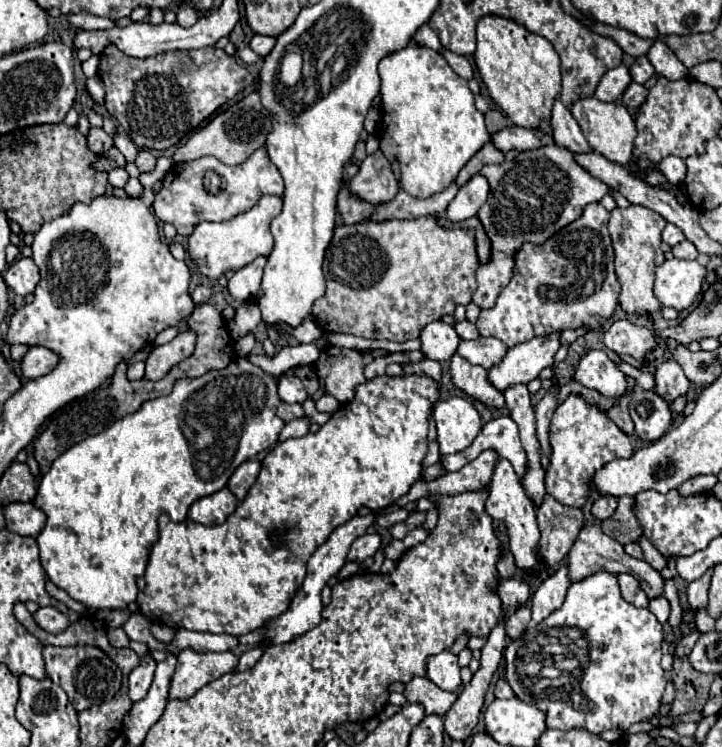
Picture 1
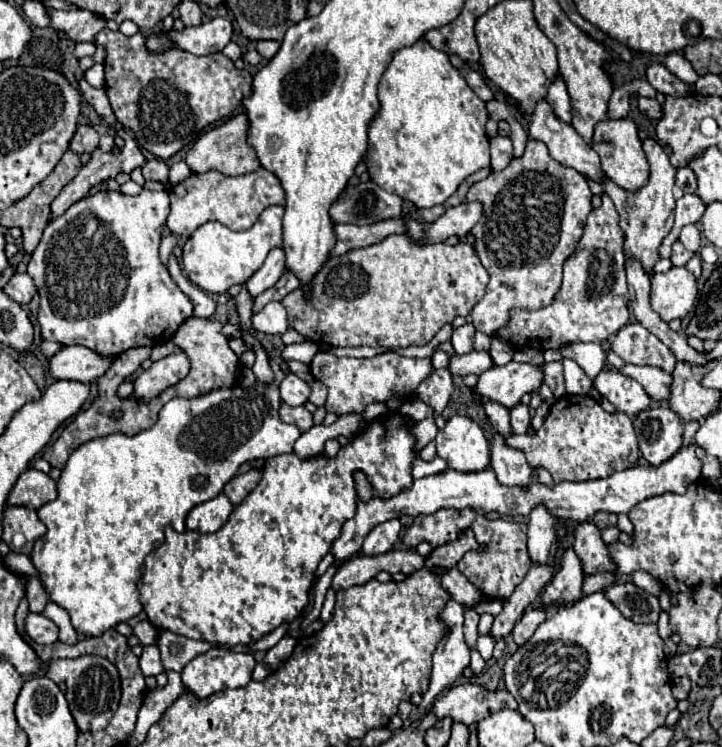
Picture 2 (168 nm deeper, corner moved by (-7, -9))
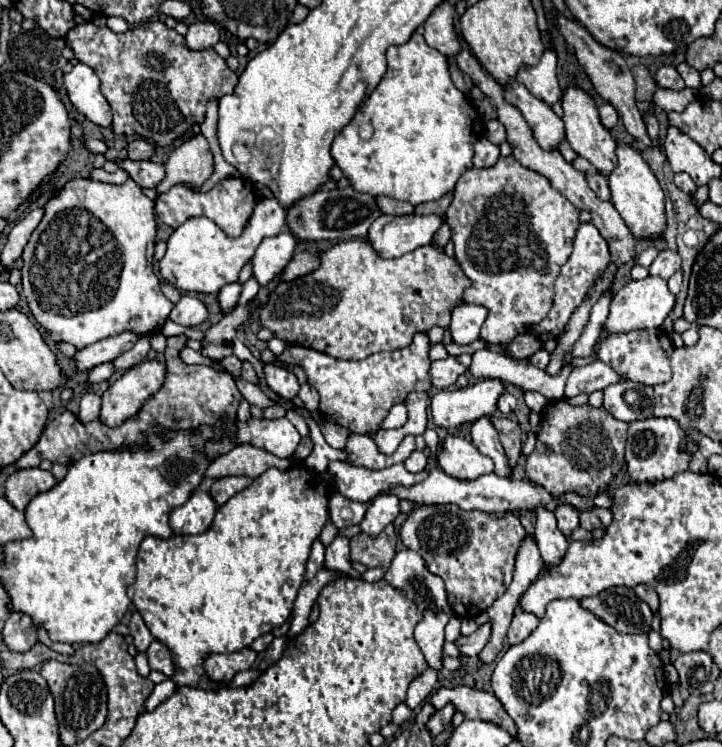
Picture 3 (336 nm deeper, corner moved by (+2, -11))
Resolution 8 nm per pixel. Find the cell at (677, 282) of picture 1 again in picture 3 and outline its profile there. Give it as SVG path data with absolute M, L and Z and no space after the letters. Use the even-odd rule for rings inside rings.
M647 276L643 280L629 280L611 300L609 316L603 328L603 336L613 332L629 332L635 328L659 328L675 306L675 296L669 292L667 280L659 276Z

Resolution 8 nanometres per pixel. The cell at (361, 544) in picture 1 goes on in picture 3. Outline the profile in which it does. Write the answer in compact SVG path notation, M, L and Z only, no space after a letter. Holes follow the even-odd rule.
M379 494L371 502L371 506L369 506L363 522L359 524L359 528L365 534L369 534L371 538L377 538L379 532L397 518L397 514L399 514L399 500L397 500L397 496Z

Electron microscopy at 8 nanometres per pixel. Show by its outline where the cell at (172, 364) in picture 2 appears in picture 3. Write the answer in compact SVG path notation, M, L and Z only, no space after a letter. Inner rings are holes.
M147 360L127 370L103 392L101 422L115 428L135 416L143 402L153 396L165 382L167 368L159 360Z

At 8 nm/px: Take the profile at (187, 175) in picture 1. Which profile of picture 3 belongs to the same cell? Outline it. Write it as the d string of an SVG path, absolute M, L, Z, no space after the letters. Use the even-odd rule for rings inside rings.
M231 176L231 178L225 178L221 180L219 184L215 184L209 192L201 194L201 192L193 192L191 188L183 186L183 184L175 184L169 192L157 196L155 200L155 210L157 210L157 216L163 220L163 224L167 224L169 228L179 228L183 222L187 222L189 218L195 218L195 216L207 216L211 218L217 226L221 226L221 230L227 234L227 236L239 236L249 220L249 216L253 214L253 208L255 204L259 202L259 192L257 188L253 186L251 180L247 178L241 178L241 176Z

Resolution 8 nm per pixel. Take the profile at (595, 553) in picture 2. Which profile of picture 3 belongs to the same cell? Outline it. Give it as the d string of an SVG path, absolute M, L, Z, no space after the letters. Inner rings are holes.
M557 508L555 512L557 518L557 528L565 534L565 538L569 540L571 532L575 528L579 528L579 512L575 508Z

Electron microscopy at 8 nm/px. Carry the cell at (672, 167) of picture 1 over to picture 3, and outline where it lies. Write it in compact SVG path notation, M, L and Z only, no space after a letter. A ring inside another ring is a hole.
M685 172L675 174L675 186L677 186L679 190L683 190L683 192L689 192L689 194L693 194L693 192L697 190L695 182L693 182L693 180L691 180L691 176L689 176L689 174L685 174Z

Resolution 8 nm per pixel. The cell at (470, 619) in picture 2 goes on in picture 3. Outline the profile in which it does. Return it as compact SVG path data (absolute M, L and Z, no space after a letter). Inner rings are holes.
M453 616L445 628L445 640L447 642L455 642L461 634L459 634L459 626L461 626L461 618L459 616Z

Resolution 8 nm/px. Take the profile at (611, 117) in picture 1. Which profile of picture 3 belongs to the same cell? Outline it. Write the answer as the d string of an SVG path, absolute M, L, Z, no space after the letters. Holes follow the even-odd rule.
M617 144L617 166L607 176L611 188L611 204L623 216L629 230L639 238L653 238L665 230L665 196L659 188L649 164L631 144Z

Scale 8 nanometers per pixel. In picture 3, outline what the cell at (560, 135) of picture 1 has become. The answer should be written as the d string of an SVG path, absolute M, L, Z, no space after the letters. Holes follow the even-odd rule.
M545 50L541 62L537 66L527 66L517 74L517 80L539 100L553 106L561 102L561 86L557 78L557 54L553 50Z

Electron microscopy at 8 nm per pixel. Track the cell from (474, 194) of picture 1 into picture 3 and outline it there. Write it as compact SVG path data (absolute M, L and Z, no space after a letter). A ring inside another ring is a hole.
M441 214L429 216L379 216L369 230L369 242L383 258L399 258L421 246L433 244L433 236L443 224Z

